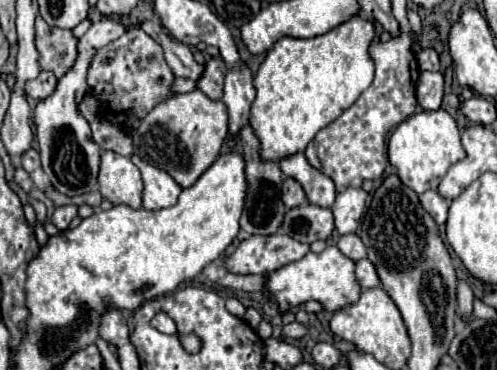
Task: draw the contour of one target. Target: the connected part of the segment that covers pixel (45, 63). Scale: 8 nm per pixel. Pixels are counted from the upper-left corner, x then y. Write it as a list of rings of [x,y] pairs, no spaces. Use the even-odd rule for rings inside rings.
[[[36,17],[36,47],[40,51],[40,67],[54,71],[62,77],[78,57],[78,39],[68,29],[58,29],[46,25],[46,21]]]

